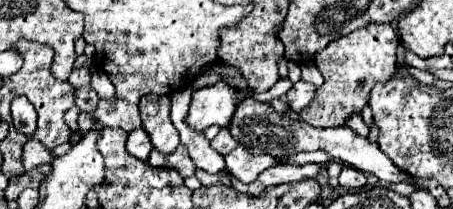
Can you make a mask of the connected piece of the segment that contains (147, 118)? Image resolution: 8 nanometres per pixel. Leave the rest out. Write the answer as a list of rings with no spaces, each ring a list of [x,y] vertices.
[[[144,95],[140,99],[140,117],[142,127],[152,139],[152,145],[160,153],[172,153],[180,145],[180,137],[176,133],[176,127],[170,121],[170,97],[164,95]]]

